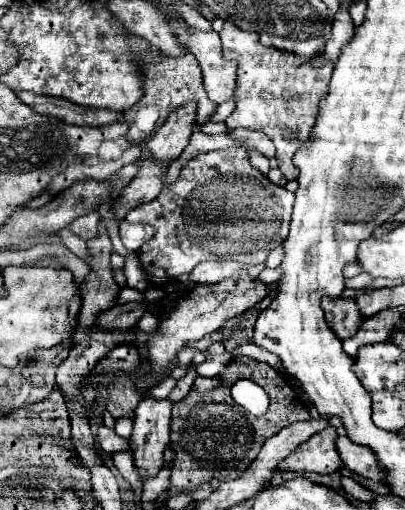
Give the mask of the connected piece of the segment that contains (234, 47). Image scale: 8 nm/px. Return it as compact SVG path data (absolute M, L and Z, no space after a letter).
M225 22L221 30L223 54L225 58L233 58L238 62L237 88L235 104L237 108L227 118L227 128L249 128L265 132L275 148L279 170L287 180L297 178L299 170L293 166L293 154L311 138L311 130L315 126L315 118L319 114L319 100L327 92L329 78L333 72L331 62L317 66L315 58L299 58L287 50L275 50L273 46L263 46L259 36L247 30L233 26L233 22Z

